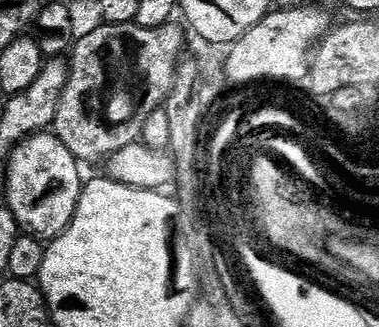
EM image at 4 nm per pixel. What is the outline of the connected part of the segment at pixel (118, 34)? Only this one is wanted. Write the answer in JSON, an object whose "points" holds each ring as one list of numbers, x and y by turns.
{"points":[[99,23,96,29,89,30,84,37,82,34,76,40,69,54,67,86,61,95,61,103,57,107,53,126,55,136,61,139,61,143,65,143,65,147,69,147,76,161,106,162,122,148,142,138,149,115,153,115,153,111,166,102,175,85,179,66,184,60,183,48,187,45,187,37,183,34,184,26,175,24,168,23,156,29,146,29,134,23,129,25]]}

